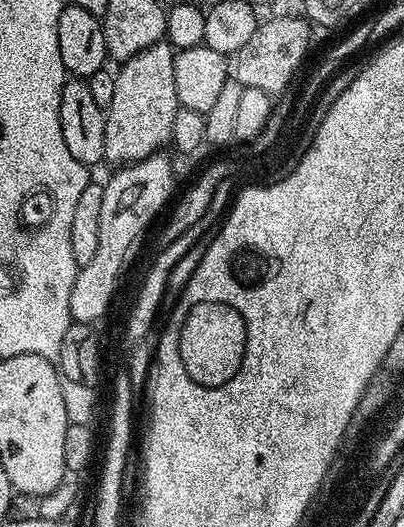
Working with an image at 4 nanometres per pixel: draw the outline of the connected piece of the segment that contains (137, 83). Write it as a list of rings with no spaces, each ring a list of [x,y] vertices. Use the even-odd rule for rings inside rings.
[[[168,42],[153,43],[147,49],[135,53],[135,57],[124,60],[121,68],[115,71],[115,93],[111,97],[111,105],[105,111],[105,159],[113,165],[138,163],[149,155],[158,154],[164,143],[168,144],[173,138],[175,113],[178,109],[177,94],[175,93],[175,61],[174,48]]]

